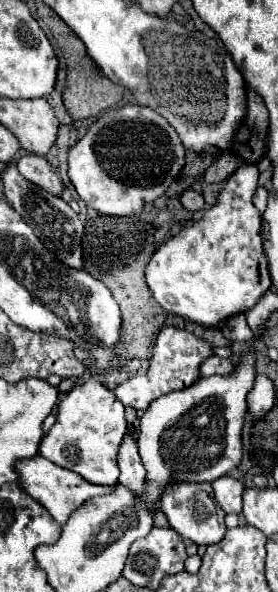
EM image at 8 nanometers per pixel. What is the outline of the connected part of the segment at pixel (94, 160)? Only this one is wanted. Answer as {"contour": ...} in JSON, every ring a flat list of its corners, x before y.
{"contour":[[127,104,101,116,87,134,69,150,69,178,79,198,107,216,133,216,145,204,161,198,167,188,177,180,185,166,185,150,177,130,153,108]]}

